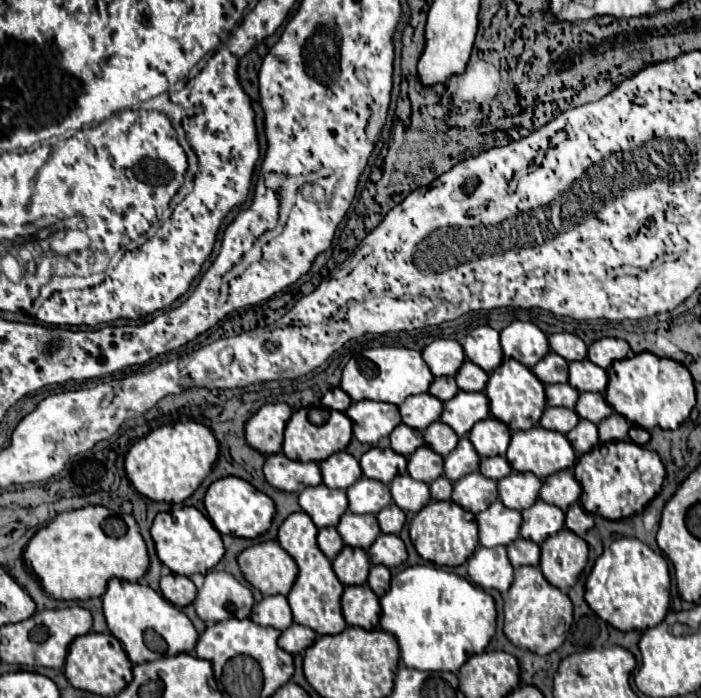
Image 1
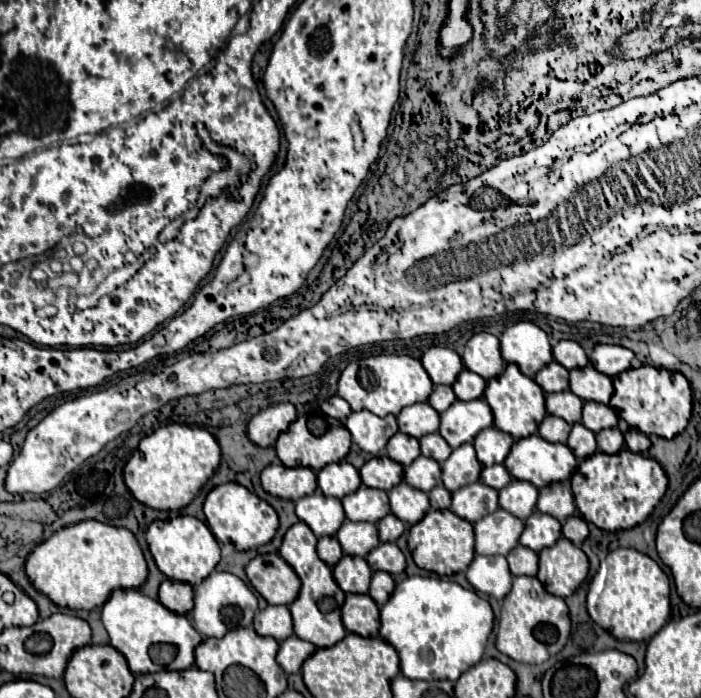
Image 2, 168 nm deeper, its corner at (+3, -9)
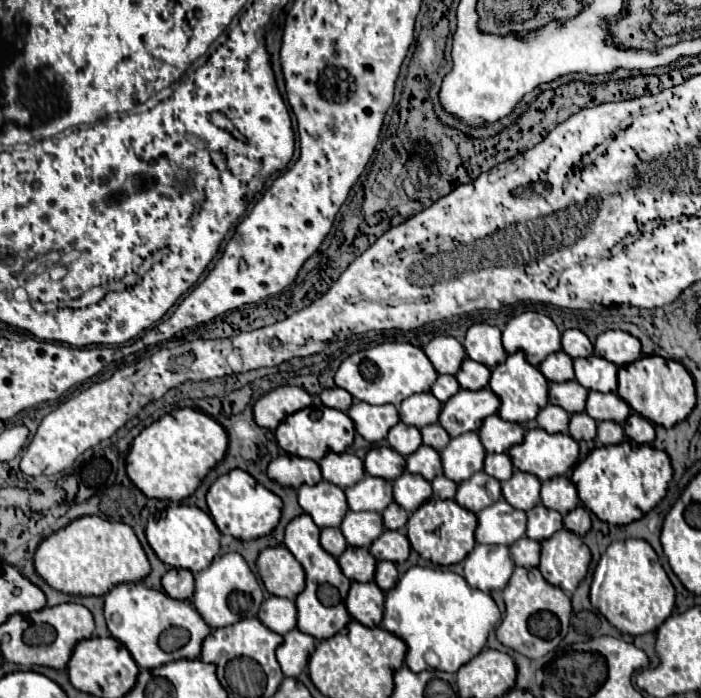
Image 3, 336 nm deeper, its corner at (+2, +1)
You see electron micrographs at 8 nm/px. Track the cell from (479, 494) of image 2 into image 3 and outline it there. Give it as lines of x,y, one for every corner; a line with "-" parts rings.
477,472
469,480
461,482
457,486
457,496
455,502
471,512
479,512
481,508
491,506
501,498
501,484
497,478

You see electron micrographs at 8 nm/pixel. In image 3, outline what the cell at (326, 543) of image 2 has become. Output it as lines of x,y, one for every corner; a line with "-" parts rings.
321,528
321,546
329,554
339,558
343,554
343,550
347,548
347,542
345,542
345,536
341,534
339,528

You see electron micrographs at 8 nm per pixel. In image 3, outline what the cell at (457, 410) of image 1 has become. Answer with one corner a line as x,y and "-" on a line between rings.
459,390
449,402
443,404
439,414
439,424
447,430
451,438
463,432
479,430
483,420
499,410
499,398
489,390

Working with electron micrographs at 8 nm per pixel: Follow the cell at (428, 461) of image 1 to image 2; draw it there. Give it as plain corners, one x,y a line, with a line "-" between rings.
418,456
410,466
404,468
404,480
422,492
430,492
434,486
440,486
440,466
428,456

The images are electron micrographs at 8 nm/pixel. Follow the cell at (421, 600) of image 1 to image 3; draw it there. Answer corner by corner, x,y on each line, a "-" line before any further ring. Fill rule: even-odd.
413,566
401,576
393,590
385,592
383,626
405,642
405,664
413,672
441,670
455,674
465,662
481,652
497,622
499,608
493,598
469,586
463,576
451,570
-
427,652
437,656
437,664
425,662

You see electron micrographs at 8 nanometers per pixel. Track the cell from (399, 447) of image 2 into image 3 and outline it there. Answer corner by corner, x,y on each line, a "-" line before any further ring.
399,422
389,430
387,440
393,450
397,450
403,456
409,456
421,446
421,432
415,426
407,426

